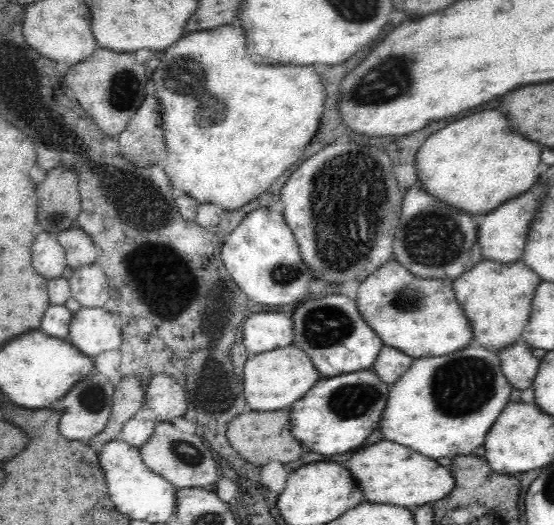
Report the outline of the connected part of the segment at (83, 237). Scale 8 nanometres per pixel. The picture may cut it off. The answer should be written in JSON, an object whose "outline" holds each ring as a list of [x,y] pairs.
{"outline":[[[79,227],[62,231],[56,238],[65,252],[67,266],[72,269],[92,265],[98,258],[98,250],[91,236]]]}

